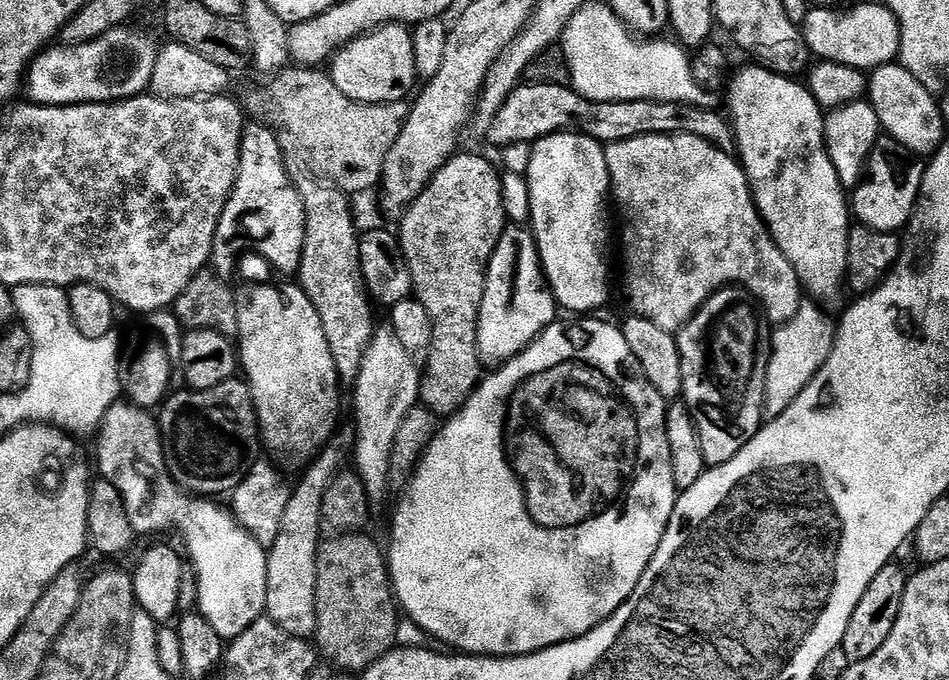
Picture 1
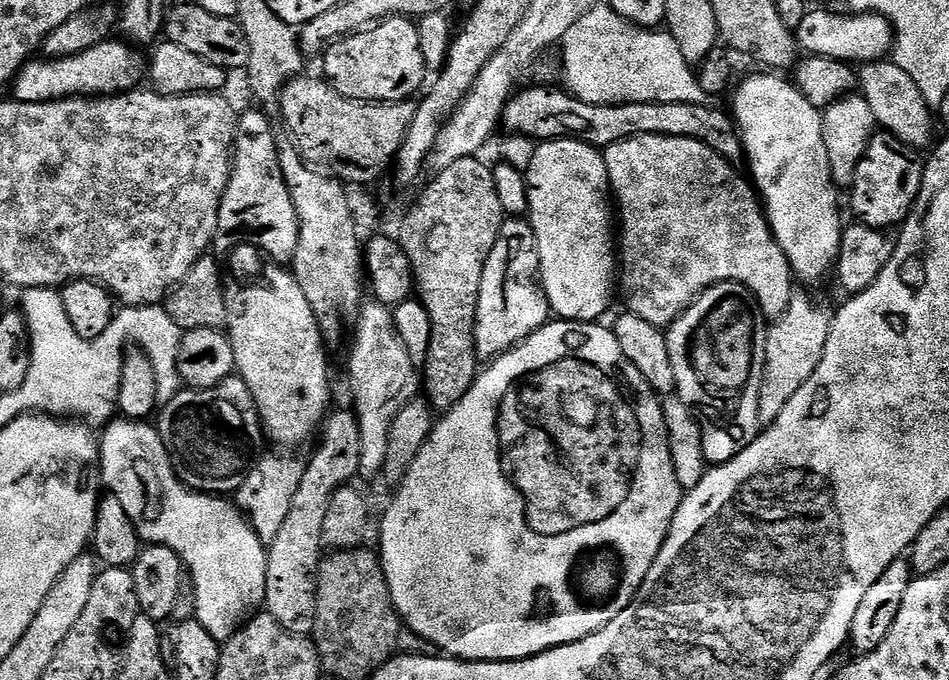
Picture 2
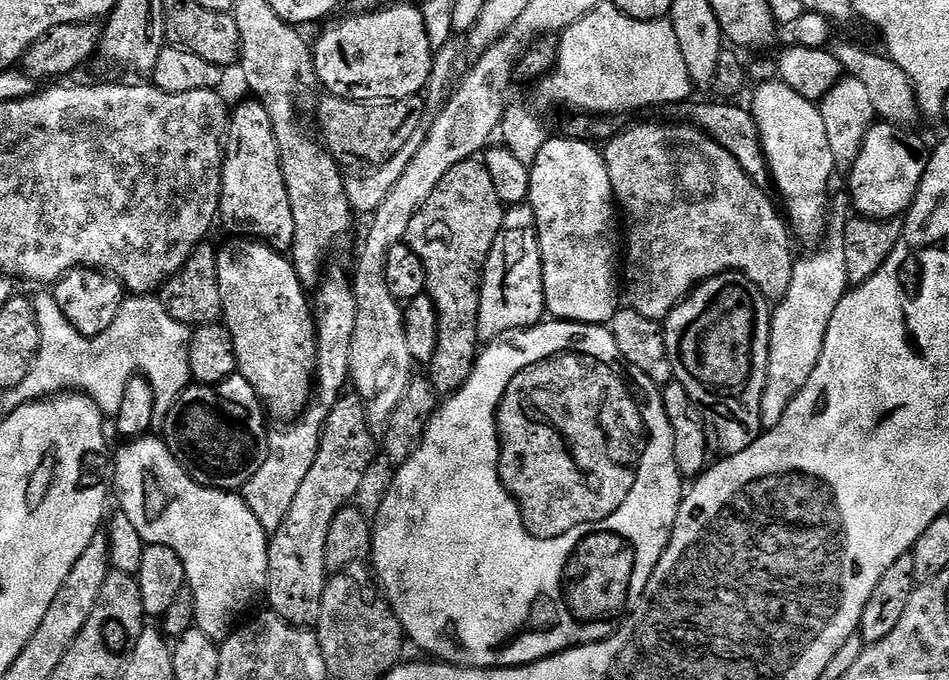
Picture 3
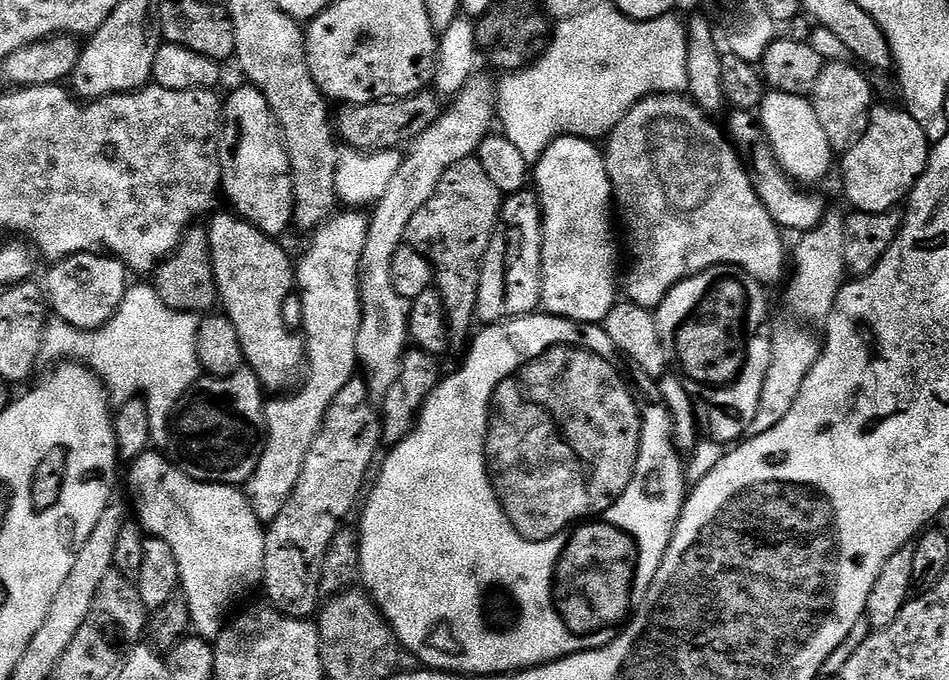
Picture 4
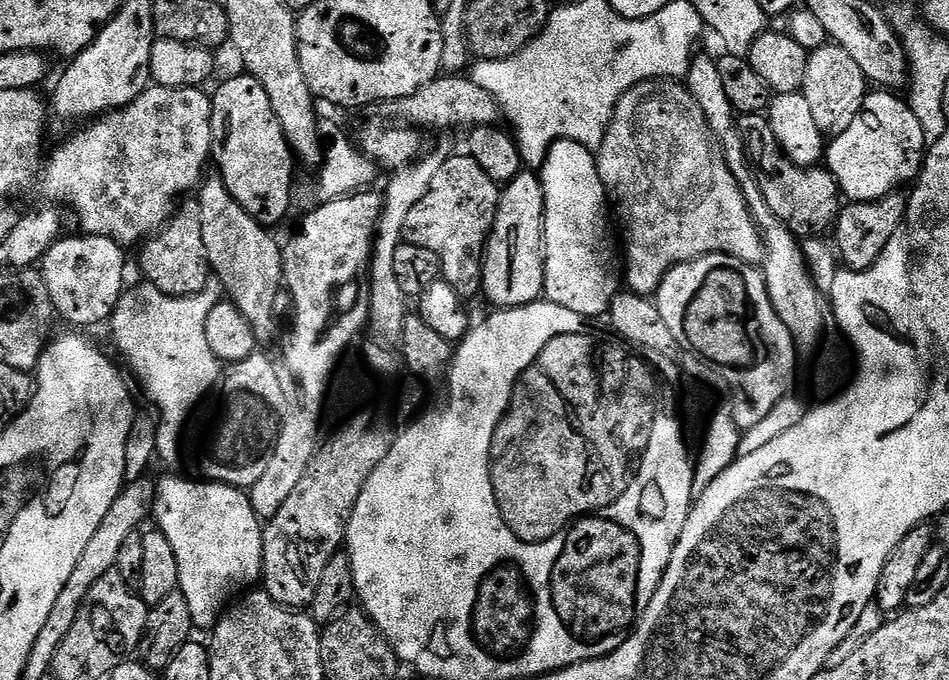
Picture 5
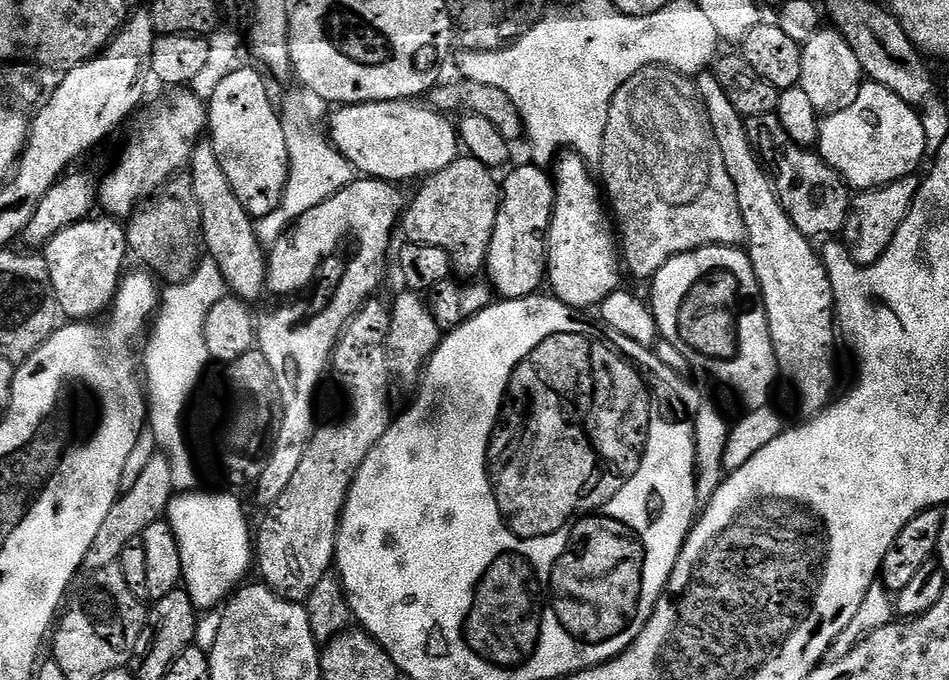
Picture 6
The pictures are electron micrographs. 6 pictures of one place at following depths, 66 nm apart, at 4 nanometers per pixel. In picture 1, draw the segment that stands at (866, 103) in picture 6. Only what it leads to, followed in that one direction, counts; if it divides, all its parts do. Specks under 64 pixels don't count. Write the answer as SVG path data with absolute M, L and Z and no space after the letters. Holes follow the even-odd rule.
M891 138L877 140L876 148L868 159L868 167L864 173L864 179L861 180L860 185L851 193L851 215L855 219L857 216L860 219L857 221L863 227L869 228L870 230L899 233L901 230L907 229L908 224L912 220L912 212L916 209L916 200L920 197L924 169L925 165L922 163L921 157L914 155L910 150L906 150L906 146L902 146Z

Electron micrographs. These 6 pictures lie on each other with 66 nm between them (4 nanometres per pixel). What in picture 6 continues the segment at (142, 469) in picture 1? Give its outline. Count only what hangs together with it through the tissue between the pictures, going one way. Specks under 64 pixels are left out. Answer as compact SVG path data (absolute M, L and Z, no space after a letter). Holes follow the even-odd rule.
M184 490L173 495L168 504L166 519L174 530L178 550L182 554L182 584L190 594L198 610L216 610L227 601L228 597L241 587L244 575L254 568L254 532L248 529L248 516L236 496L227 496L224 492L200 492Z

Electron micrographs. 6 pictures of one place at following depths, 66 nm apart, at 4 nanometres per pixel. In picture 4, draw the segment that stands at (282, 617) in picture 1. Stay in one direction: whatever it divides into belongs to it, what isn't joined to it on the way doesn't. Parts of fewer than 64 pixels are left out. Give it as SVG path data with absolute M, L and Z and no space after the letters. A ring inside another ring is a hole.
M367 383L346 385L338 398L330 402L330 410L326 410L320 433L314 438L314 446L310 446L310 454L306 454L294 494L290 494L286 506L282 506L282 514L267 525L264 534L262 588L268 591L267 603L283 616L307 620L317 615L322 604L320 575L326 550L342 522L347 521L344 519L351 514L356 499L357 504L361 499L364 479L368 471L369 476L373 471L372 459L379 448L382 448L382 416L368 393Z

